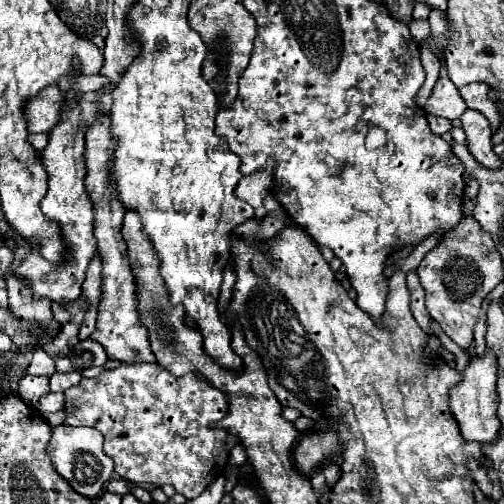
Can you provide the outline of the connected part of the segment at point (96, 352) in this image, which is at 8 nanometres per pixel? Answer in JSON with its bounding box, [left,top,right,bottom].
[74,340,108,366]

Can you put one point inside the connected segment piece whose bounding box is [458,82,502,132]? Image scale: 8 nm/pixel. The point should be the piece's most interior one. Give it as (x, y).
(475, 95)

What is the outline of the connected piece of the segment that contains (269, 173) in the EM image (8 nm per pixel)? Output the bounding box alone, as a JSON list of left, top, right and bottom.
[236,164,274,218]

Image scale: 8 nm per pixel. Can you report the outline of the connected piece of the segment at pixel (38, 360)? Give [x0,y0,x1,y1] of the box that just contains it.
[28,348,56,376]

